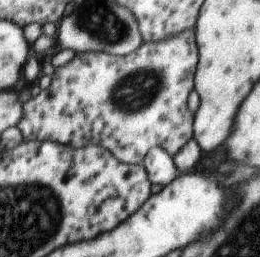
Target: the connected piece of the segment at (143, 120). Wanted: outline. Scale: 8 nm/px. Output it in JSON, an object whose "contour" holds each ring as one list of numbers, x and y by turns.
{"contour":[[186,29,183,33,175,34,161,41,145,41,138,50,129,55,113,55,103,52,77,53,72,56,72,60,67,65,56,66,55,70,51,72,53,81,49,88,39,92,35,98,31,98,26,104,22,104,22,120,17,126,23,132,24,141,54,141,76,148,97,144,111,151,121,163,128,163,129,165,142,165,151,150,157,147,173,157,187,142,193,139,193,113,188,108,188,97,195,89,198,66,199,55,197,53,195,29]]}

